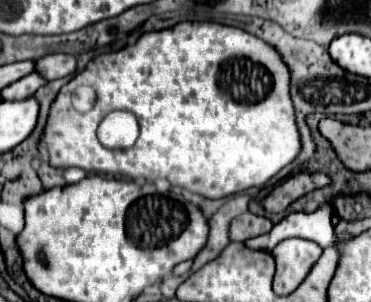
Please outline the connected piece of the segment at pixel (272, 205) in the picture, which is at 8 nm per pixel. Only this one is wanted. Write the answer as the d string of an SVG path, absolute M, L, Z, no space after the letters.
M299 172L299 174L291 176L291 178L287 178L283 184L275 186L269 192L269 196L261 200L261 206L267 212L283 212L283 210L287 210L287 206L291 202L295 202L297 198L301 198L303 194L313 190L313 180L331 180L331 178L327 174L323 174L323 172L315 172L315 174Z

